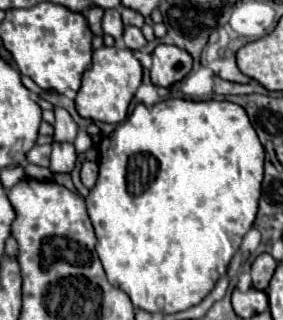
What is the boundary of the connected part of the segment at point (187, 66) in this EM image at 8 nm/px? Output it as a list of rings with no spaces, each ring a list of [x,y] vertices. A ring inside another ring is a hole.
[[[158,45],[152,53],[150,77],[156,87],[172,87],[192,69],[192,57],[174,45]]]

